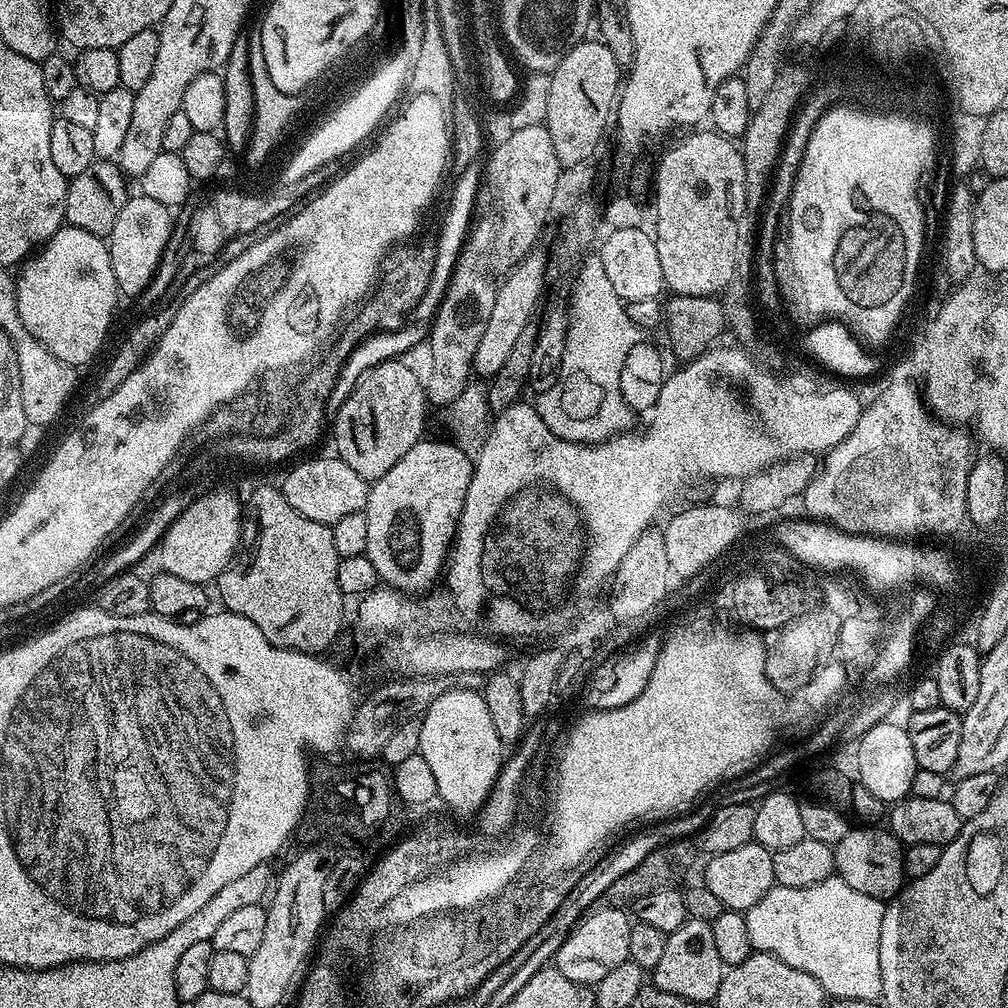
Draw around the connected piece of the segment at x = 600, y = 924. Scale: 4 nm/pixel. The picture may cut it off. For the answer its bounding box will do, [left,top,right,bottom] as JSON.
[554,908,633,986]

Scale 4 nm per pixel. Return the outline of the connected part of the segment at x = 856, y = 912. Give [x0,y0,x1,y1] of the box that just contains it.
[744,874,885,1001]

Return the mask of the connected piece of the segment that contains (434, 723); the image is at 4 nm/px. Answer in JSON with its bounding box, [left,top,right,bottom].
[419,688,502,816]

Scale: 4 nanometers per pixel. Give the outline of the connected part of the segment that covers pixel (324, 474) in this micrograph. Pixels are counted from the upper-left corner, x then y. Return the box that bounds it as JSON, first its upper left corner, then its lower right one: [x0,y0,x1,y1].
[282,454,369,525]

